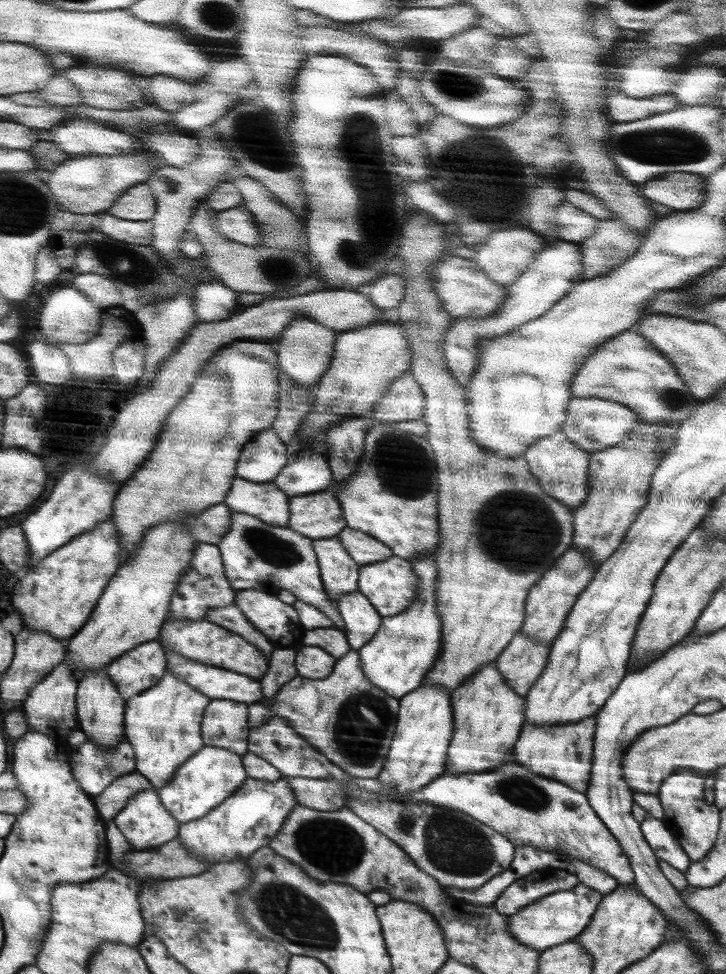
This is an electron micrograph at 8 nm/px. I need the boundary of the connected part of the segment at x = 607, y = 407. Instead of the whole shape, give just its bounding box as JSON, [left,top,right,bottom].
[561,397,642,453]

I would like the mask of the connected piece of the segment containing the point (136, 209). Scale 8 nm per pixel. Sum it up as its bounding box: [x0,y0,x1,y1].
[109,183,159,221]

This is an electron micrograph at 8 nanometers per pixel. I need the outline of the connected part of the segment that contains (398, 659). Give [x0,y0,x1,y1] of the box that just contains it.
[357,555,443,700]

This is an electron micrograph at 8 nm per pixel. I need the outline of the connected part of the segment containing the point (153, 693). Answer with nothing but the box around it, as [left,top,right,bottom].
[126,670,213,790]

